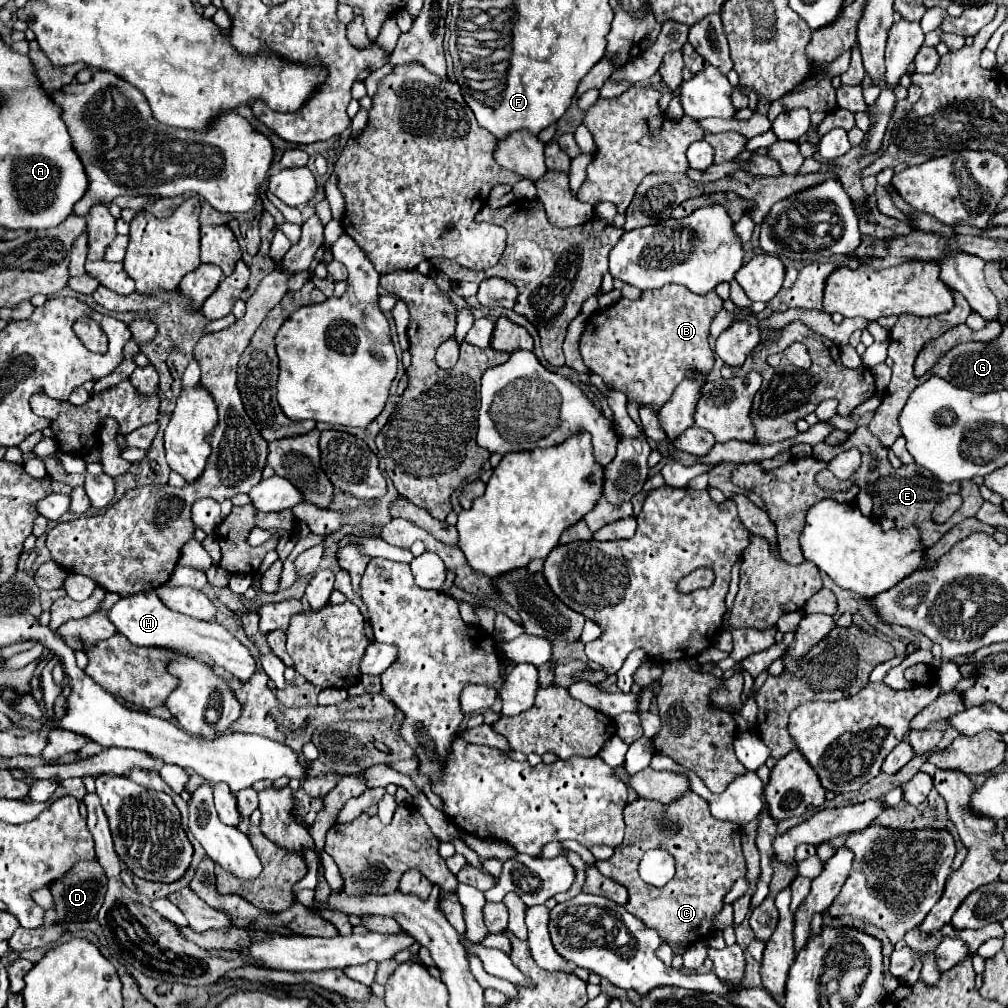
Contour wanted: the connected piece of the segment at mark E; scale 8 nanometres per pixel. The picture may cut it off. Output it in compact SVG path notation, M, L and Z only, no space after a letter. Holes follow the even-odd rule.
M858 427L842 445L846 445L846 449L856 447L862 453L862 465L858 467L858 471L854 473L856 483L860 485L860 489L868 491L868 495L872 495L874 503L878 505L878 499L886 499L882 501L882 515L892 519L896 523L896 527L910 527L916 525L922 531L922 541L932 547L934 543L938 543L942 539L944 533L950 531L950 527L954 527L956 523L948 523L948 525L936 525L932 521L932 509L936 503L940 503L942 499L946 499L946 495L956 493L964 499L964 505L968 505L968 517L976 515L976 511L982 507L984 499L978 493L978 485L974 485L972 481L956 481L956 483L942 483L940 479L932 477L932 473L928 473L928 469L918 467L916 463L912 465L902 465L900 469L894 469L888 461L888 449L884 445L880 445L880 439L874 437L870 433L868 427ZM868 451L876 453L876 471L868 473Z

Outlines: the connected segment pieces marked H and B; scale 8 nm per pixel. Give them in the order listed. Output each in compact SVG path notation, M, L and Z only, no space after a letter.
M144 591L134 597L120 599L108 613L114 627L124 633L124 637L136 645L136 647L162 647L172 649L182 655L208 655L216 667L224 667L228 673L232 673L240 681L248 681L256 673L254 659L234 635L230 635L222 625L216 621L196 621L192 617L186 617L182 613L170 611L158 597L156 591Z
M664 285L662 289L644 291L638 301L620 299L616 305L608 309L598 309L586 321L586 329L580 339L580 353L586 367L600 375L604 383L622 391L628 399L638 401L640 405L652 405L654 409L662 409L662 405L672 397L676 385L684 379L686 369L696 369L704 375L714 365L714 353L708 343L710 323L714 315L722 309L722 299L712 291L706 295L694 295L684 285Z

